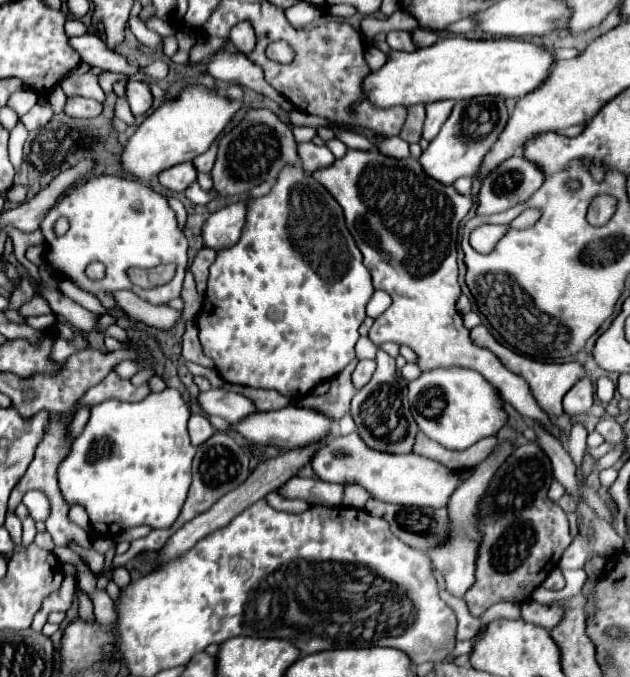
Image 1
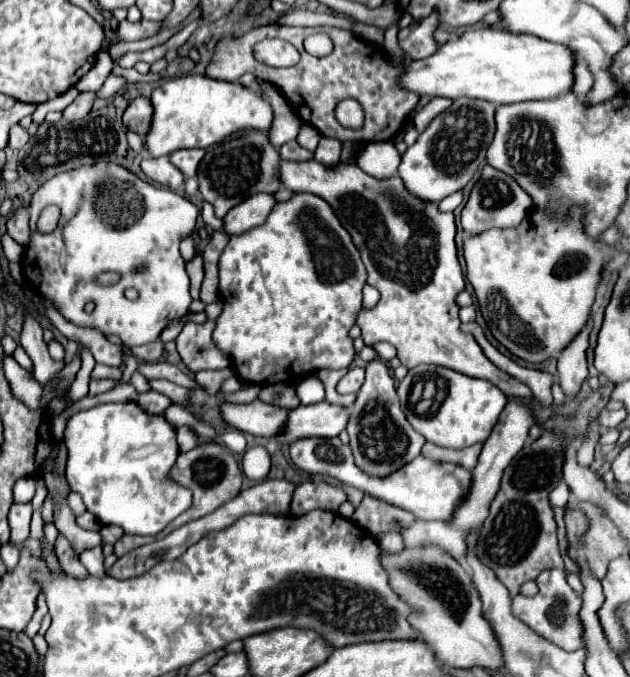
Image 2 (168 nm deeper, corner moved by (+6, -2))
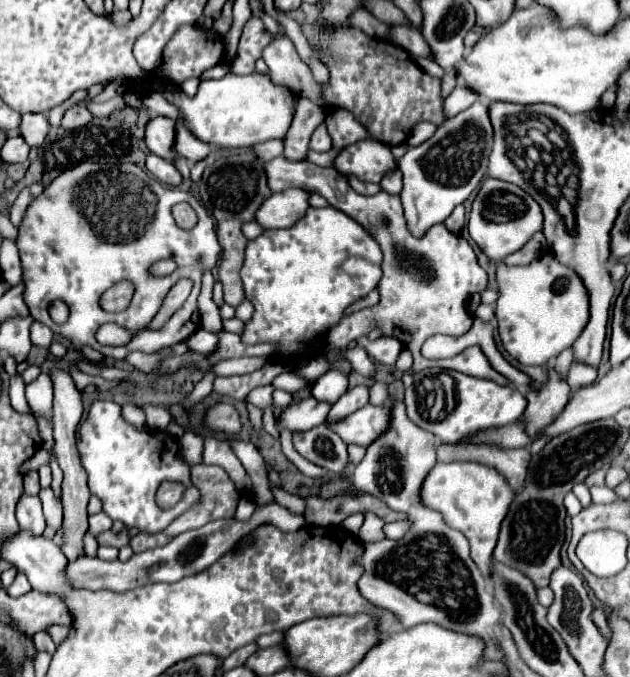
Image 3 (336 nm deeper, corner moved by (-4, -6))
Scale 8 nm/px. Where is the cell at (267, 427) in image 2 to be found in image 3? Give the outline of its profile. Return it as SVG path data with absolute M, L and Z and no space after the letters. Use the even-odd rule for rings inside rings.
M315 397L303 399L301 403L289 405L285 409L277 427L279 429L289 429L289 431L307 431L311 427L317 427L317 425L325 423L329 409L331 409L329 403L317 401Z

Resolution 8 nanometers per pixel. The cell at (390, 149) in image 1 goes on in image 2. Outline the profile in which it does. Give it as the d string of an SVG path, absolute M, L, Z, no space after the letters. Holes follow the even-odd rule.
M383 141L383 143L369 143L365 145L363 153L357 157L357 165L377 177L377 179L387 179L397 173L397 167L401 163L401 155L397 153L393 141Z

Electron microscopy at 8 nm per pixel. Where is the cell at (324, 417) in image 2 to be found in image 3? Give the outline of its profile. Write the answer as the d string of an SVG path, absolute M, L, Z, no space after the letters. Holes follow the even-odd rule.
M365 405L363 409L351 413L347 419L329 425L347 445L357 443L369 447L375 439L379 439L391 423L391 409L381 405Z

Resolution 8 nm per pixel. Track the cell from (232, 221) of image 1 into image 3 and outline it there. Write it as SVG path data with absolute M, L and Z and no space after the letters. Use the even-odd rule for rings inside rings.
M285 189L281 193L273 193L267 203L259 209L257 221L265 229L281 229L295 225L305 211L309 209L311 193L303 189Z

